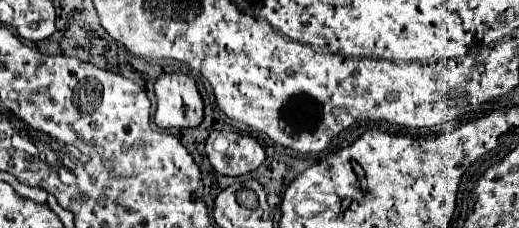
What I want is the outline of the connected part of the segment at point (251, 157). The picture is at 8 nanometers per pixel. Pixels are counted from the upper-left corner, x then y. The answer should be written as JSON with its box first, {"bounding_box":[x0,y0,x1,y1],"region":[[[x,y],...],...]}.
{"bounding_box":[206,132,264,176],"region":[[[212,132],[206,142],[206,156],[218,174],[244,176],[264,162],[264,148],[252,136]]]}

